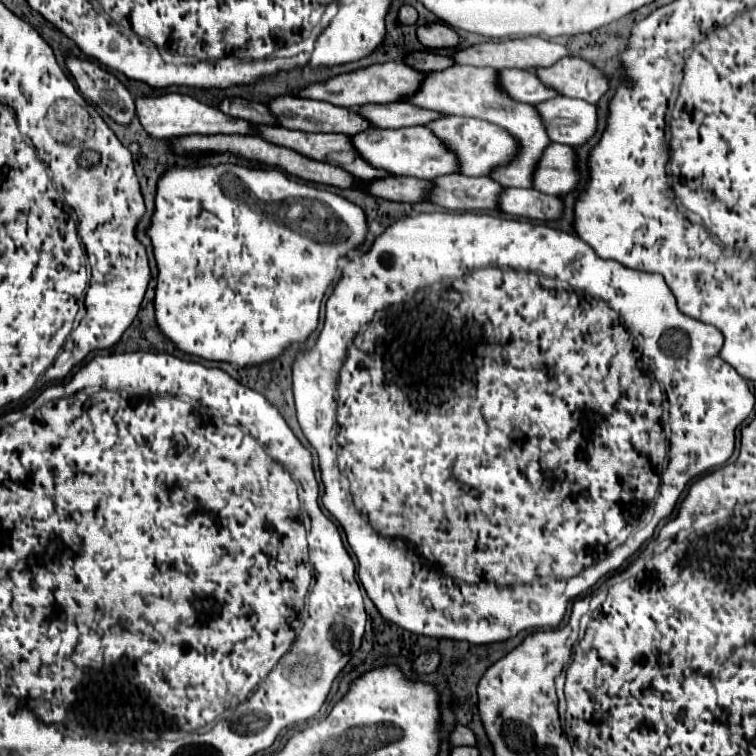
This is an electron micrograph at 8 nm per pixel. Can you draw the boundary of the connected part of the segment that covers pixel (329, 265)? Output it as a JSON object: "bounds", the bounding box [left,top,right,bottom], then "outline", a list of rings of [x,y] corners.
{"bounds":[145,163,367,367],"outline":[[[219,163],[219,165],[197,165],[197,167],[179,167],[173,165],[157,181],[155,193],[155,211],[151,215],[151,223],[145,231],[153,245],[153,255],[157,261],[159,277],[155,287],[155,321],[163,337],[175,343],[175,347],[187,355],[197,355],[207,361],[225,361],[237,367],[259,367],[263,363],[271,363],[283,355],[283,351],[293,343],[305,343],[307,337],[317,329],[319,305],[323,301],[325,291],[333,283],[339,271],[339,261],[349,259],[367,237],[367,215],[365,211],[347,201],[345,197],[331,193],[327,189],[317,189],[313,185],[301,183],[301,179],[289,177],[283,169],[261,167],[249,163]]]}

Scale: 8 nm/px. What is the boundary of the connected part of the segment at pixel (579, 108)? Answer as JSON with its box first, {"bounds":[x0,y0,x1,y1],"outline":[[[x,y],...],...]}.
{"bounds":[537,97,597,147],"outline":[[[557,97],[555,101],[545,101],[537,105],[547,133],[555,143],[565,143],[571,147],[585,145],[597,131],[597,107],[569,97]]]}

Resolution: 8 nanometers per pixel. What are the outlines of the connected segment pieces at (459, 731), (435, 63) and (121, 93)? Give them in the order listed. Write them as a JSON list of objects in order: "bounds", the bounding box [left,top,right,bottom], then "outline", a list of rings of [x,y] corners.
[{"bounds":[451,725,477,747],"outline":[[[457,725],[455,731],[451,733],[451,743],[453,743],[453,745],[469,745],[469,747],[475,747],[477,737],[475,737],[475,733],[473,733],[469,727]]]},{"bounds":[405,51,455,73],"outline":[[[415,51],[415,53],[411,53],[411,55],[405,57],[405,63],[411,65],[413,69],[425,71],[425,73],[431,73],[431,71],[443,71],[443,69],[455,65],[455,61],[453,61],[451,55],[429,53],[429,51]]]},{"bounds":[67,55,135,125],"outline":[[[73,55],[67,59],[67,69],[75,77],[83,97],[93,101],[115,123],[129,125],[133,121],[135,99],[115,75],[107,73],[91,61],[81,61]]]}]

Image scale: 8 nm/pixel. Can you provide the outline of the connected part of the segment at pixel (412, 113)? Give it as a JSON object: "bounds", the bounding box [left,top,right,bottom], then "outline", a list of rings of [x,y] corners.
{"bounds":[357,103,445,129],"outline":[[[383,103],[383,105],[363,105],[357,109],[363,113],[371,125],[375,127],[389,127],[389,129],[399,129],[399,127],[413,127],[413,125],[429,125],[431,121],[445,117],[443,113],[429,111],[423,107],[417,107],[413,103]]]}

